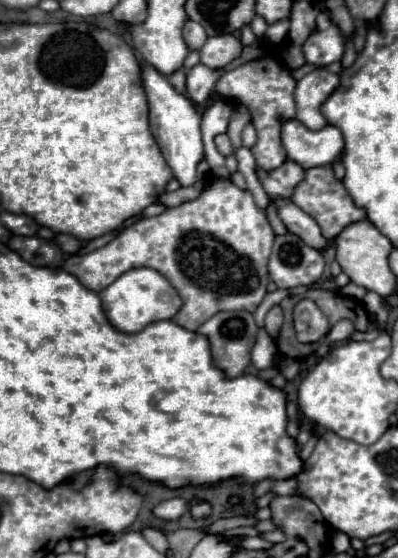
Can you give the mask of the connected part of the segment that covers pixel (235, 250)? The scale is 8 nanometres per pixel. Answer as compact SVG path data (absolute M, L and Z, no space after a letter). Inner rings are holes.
M214 179L212 185L196 199L182 203L176 209L168 209L166 213L150 219L136 221L134 225L126 227L114 241L108 245L86 253L78 257L68 257L64 263L64 269L68 273L74 273L82 285L86 285L90 291L102 291L112 281L116 281L122 273L136 269L136 267L150 267L162 273L176 293L182 299L180 311L174 315L174 321L190 331L196 331L202 321L208 321L214 313L220 311L234 311L244 309L254 313L256 307L262 303L266 295L268 285L268 259L274 243L274 231L266 219L266 215L256 207L250 191L238 189L232 181Z

